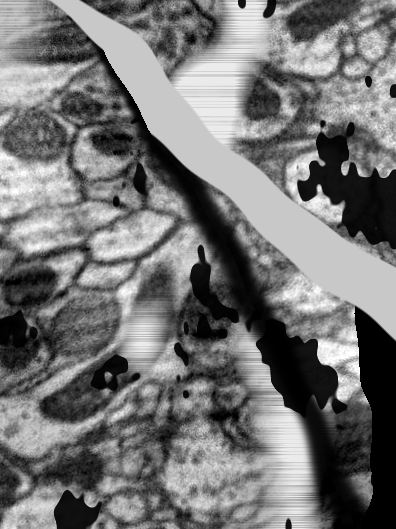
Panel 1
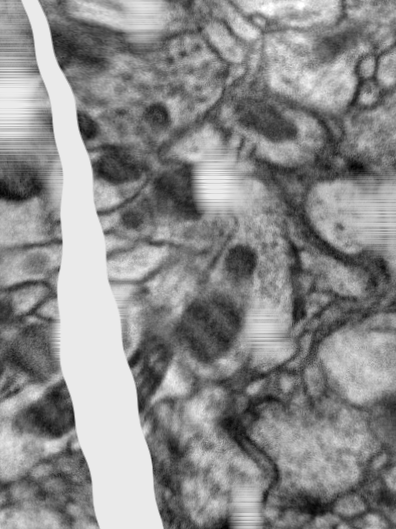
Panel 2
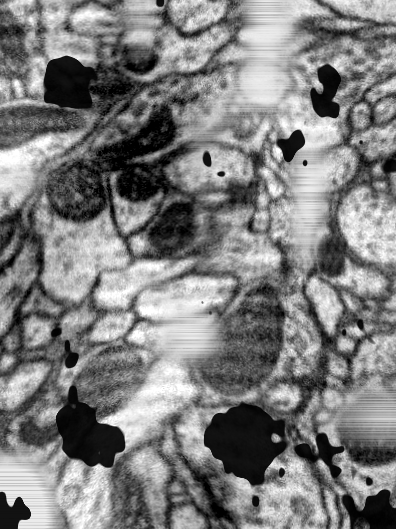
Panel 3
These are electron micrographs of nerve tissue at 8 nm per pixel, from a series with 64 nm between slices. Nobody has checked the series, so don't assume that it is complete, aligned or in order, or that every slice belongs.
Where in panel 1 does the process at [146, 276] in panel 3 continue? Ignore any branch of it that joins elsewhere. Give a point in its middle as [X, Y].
[46, 231]

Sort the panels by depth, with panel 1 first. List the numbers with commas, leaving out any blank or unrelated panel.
1, 2, 3

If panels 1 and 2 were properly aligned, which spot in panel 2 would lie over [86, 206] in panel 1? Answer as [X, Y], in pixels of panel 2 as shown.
[47, 248]

